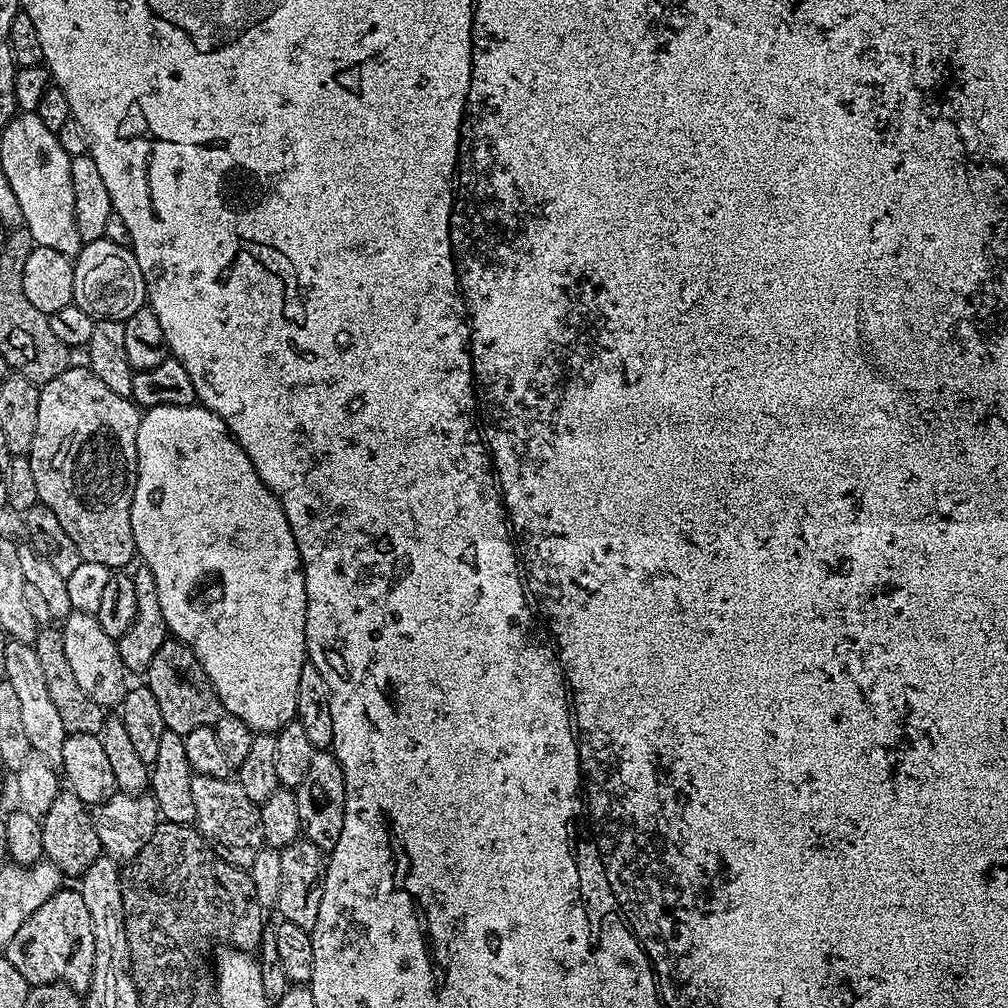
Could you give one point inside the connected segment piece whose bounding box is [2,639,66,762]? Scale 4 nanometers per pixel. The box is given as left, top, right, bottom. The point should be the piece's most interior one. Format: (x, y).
(40, 718)

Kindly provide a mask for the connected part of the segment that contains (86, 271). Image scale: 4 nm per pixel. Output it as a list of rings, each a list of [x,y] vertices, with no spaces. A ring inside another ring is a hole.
[[[103,238],[87,241],[74,258],[74,294],[72,303],[96,320],[123,321],[134,310],[145,307],[148,291],[142,278],[142,270],[131,247],[115,244]]]

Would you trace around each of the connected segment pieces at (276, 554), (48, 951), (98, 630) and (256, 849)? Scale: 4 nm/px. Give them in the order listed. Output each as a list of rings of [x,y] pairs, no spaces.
[[[199,403],[190,406],[154,406],[147,409],[140,418],[136,449],[136,489],[134,502],[130,506],[130,530],[134,530],[136,551],[144,560],[144,567],[150,570],[150,574],[154,574],[154,582],[158,586],[158,602],[162,605],[162,618],[166,618],[168,631],[198,658],[227,715],[242,718],[242,722],[246,722],[246,726],[250,726],[253,733],[275,734],[280,728],[296,720],[298,678],[302,675],[302,666],[306,663],[308,650],[308,586],[304,582],[300,551],[296,548],[296,539],[284,513],[284,505],[278,502],[278,498],[262,482],[260,473],[254,470],[252,457],[246,454],[246,450],[242,450],[228,424],[222,422],[222,418],[218,418],[218,414],[214,414],[210,408]]]
[[[61,887],[54,893],[22,926],[18,926],[18,934],[10,938],[10,946],[6,958],[22,978],[26,978],[29,985],[37,984],[65,984],[74,989],[77,994],[87,993],[92,975],[94,974],[94,925],[90,922],[90,910],[86,910],[86,902],[82,900],[82,894],[75,887]]]
[[[72,611],[62,621],[62,631],[66,658],[74,670],[74,679],[77,680],[78,686],[82,686],[82,690],[86,690],[86,694],[90,694],[90,698],[94,698],[94,702],[98,702],[105,710],[111,709],[111,704],[112,707],[119,705],[126,691],[126,669],[120,657],[119,643],[112,640],[110,634],[102,630],[102,626],[98,626],[96,617],[91,612]]]
[[[193,775],[190,791],[194,794],[195,827],[212,847],[212,851],[218,853],[226,863],[233,864],[235,868],[251,869],[254,858],[258,858],[265,842],[259,807],[250,802],[250,798],[246,798],[246,790],[242,790],[239,779],[223,780]]]

